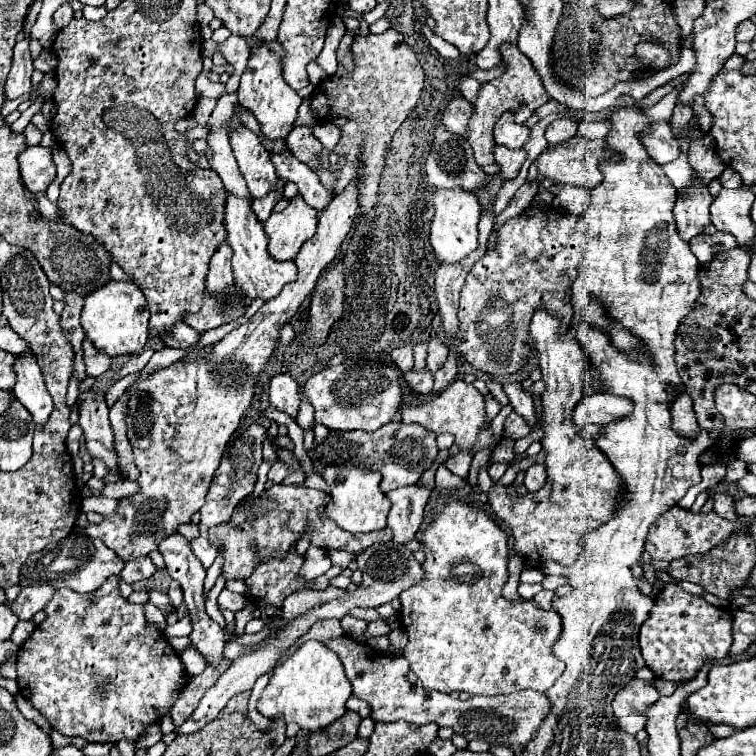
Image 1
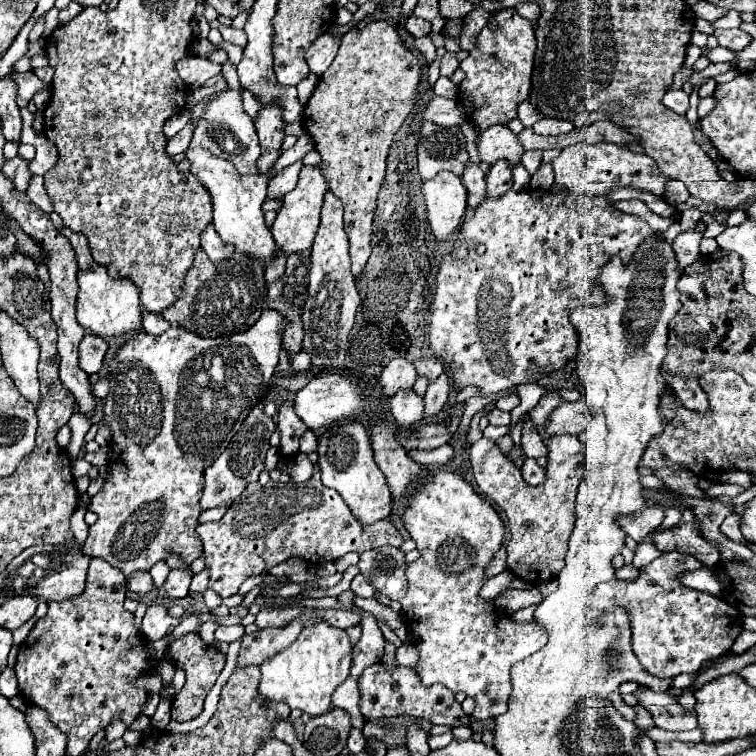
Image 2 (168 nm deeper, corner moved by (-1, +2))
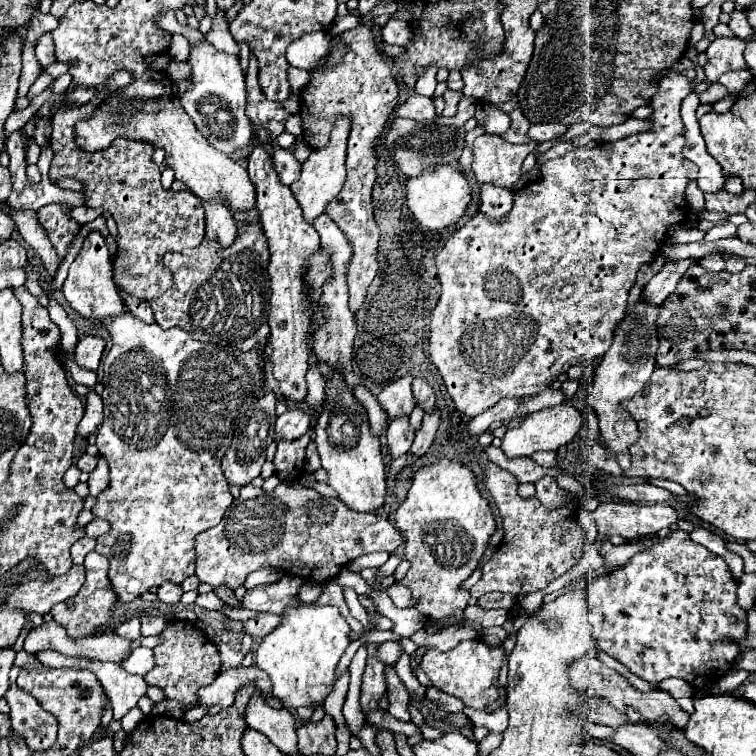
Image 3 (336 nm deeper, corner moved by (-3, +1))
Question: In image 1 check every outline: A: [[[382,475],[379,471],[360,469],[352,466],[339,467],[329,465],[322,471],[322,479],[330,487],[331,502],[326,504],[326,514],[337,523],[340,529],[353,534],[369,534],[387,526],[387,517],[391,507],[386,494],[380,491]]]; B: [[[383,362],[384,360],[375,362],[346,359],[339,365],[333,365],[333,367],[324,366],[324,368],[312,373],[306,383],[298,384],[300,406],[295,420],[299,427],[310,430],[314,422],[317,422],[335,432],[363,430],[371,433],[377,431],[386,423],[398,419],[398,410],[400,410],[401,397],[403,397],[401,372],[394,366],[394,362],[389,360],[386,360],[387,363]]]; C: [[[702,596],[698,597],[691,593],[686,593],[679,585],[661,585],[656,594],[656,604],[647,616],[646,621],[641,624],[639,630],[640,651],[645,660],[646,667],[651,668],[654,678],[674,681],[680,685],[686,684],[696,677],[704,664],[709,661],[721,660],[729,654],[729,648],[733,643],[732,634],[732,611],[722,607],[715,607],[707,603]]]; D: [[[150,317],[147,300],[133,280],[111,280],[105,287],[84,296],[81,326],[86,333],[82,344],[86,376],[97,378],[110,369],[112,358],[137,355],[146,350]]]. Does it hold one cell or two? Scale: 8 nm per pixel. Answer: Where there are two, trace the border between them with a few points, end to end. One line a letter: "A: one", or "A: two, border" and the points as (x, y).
A: one
B: two, border (304, 384), (305, 397), (313, 409), (315, 421)
C: one
D: two, border (86, 338), (98, 349), (111, 358)

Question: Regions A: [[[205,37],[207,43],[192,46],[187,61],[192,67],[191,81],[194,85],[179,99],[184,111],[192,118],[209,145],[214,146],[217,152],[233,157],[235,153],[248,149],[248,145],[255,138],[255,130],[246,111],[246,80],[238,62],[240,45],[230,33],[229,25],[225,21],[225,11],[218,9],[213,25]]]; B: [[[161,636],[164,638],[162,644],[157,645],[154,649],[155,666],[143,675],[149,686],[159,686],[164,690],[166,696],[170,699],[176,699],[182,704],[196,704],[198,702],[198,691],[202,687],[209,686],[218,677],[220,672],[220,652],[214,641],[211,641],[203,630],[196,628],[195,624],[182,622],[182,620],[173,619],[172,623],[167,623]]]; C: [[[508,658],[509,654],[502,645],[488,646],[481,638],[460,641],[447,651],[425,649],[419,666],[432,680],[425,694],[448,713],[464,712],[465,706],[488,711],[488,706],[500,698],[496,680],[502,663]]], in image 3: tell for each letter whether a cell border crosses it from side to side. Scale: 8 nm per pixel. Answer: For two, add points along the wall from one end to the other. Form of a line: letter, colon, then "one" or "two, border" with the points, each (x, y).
A: two, border (207, 43), (211, 43), (224, 53), (237, 56)
B: one
C: two, border (432, 685), (457, 697), (465, 705)

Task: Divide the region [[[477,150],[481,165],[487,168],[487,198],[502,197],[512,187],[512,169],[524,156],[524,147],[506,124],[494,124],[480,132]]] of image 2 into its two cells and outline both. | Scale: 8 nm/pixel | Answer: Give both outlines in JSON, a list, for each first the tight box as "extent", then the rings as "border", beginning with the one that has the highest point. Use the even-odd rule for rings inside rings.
[{"extent":[477,124,525,168],"border":[[[494,124],[481,131],[477,137],[477,150],[481,165],[486,168],[500,160],[506,160],[510,167],[515,167],[525,152],[506,124]]]},{"extent":[486,160,512,198],"border":[[[500,160],[486,169],[487,198],[502,197],[512,187],[512,169],[506,160]]]}]

